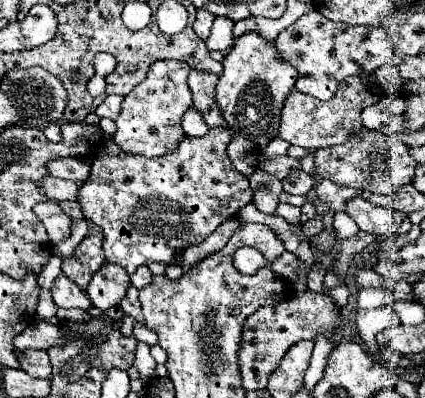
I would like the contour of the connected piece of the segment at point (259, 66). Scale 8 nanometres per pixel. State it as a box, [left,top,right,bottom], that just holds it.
[216,33,298,147]

